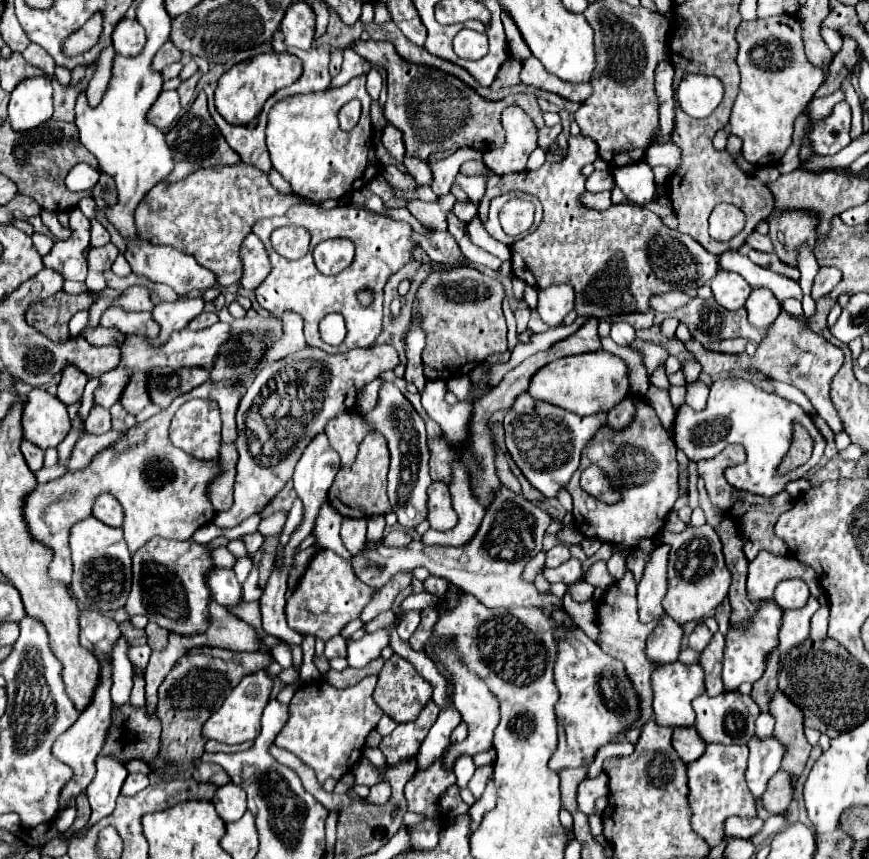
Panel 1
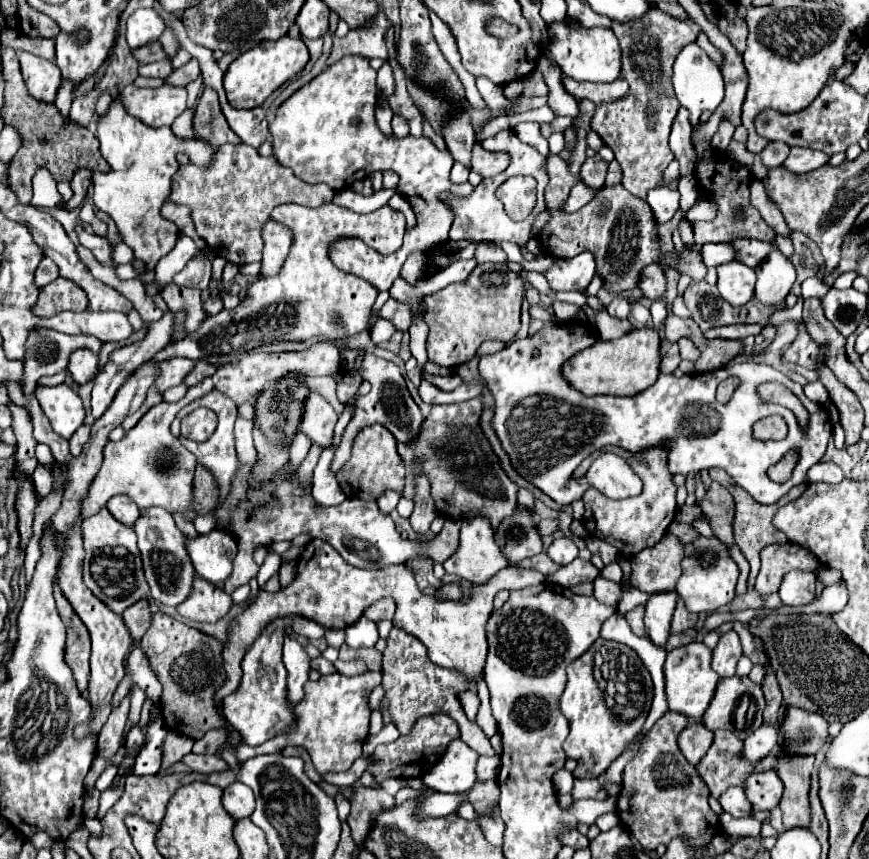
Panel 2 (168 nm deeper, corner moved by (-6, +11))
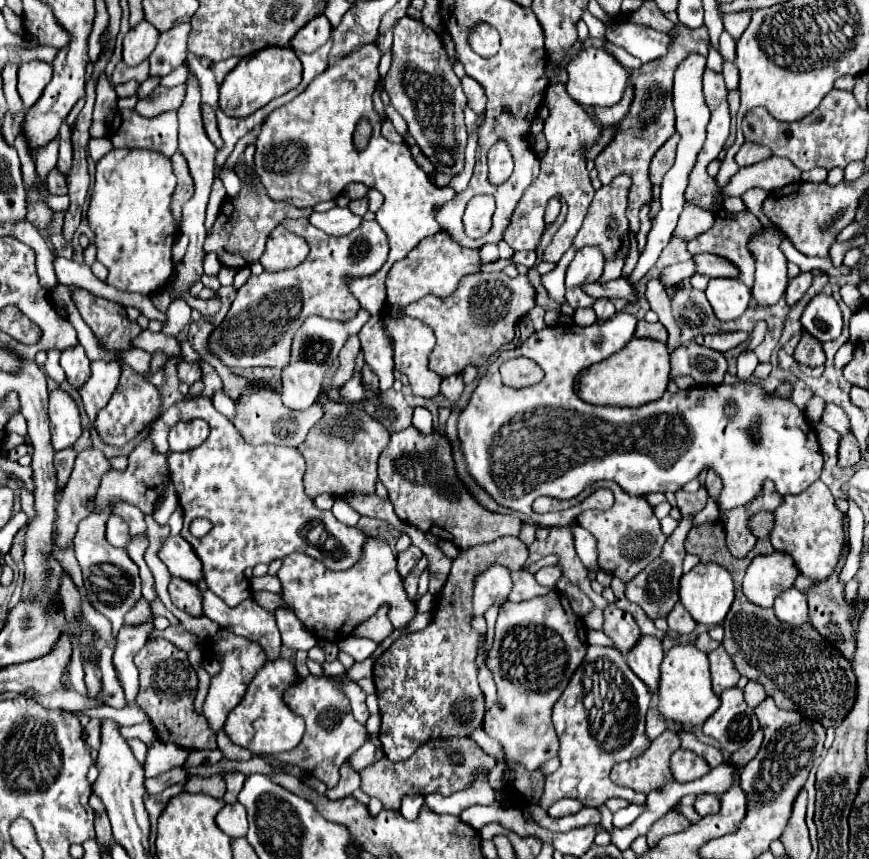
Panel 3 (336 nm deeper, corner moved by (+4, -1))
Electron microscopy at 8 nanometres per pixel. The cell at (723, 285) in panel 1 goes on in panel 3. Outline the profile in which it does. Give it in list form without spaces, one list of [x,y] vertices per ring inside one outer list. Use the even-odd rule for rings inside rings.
[[[710,278],[706,296],[716,318],[722,322],[736,320],[750,304],[750,288],[738,278]]]

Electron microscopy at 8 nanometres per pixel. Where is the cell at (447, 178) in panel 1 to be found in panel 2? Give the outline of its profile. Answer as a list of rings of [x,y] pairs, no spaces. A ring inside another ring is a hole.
[[[342,58],[342,62],[326,68],[280,104],[276,118],[270,124],[270,134],[274,158],[282,166],[292,168],[304,182],[324,182],[332,190],[342,190],[356,180],[368,178],[372,172],[394,170],[400,176],[398,184],[408,186],[402,194],[414,208],[418,224],[416,228],[406,230],[404,244],[398,252],[383,256],[357,238],[340,238],[330,248],[330,260],[334,266],[368,280],[378,290],[388,290],[398,278],[410,252],[426,252],[448,240],[454,210],[440,200],[440,194],[450,192],[452,196],[468,198],[474,192],[474,186],[450,182],[454,158],[448,150],[438,150],[430,138],[386,138],[376,126],[376,104],[376,70],[370,68],[366,58]]]

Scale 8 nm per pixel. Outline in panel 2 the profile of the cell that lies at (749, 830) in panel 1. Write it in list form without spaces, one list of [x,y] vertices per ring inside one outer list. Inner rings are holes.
[[[726,790],[726,794],[722,794],[720,804],[724,808],[724,812],[732,814],[734,818],[748,818],[752,816],[752,804],[748,802],[744,790]]]

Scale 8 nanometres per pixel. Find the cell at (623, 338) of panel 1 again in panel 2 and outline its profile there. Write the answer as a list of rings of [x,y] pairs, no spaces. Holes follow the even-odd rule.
[[[614,298],[612,300],[612,304],[606,308],[608,310],[608,314],[612,316],[612,318],[618,318],[618,320],[628,320],[628,316],[630,316],[630,302],[628,300],[624,300],[624,298]]]

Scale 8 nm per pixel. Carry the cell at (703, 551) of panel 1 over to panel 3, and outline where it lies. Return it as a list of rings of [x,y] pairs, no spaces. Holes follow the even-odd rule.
[[[696,564],[680,580],[680,602],[696,622],[708,626],[720,624],[734,602],[734,582],[730,572],[718,564]]]

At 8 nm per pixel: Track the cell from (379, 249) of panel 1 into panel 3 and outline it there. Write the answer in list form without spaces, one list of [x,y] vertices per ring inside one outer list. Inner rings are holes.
[[[308,218],[282,222],[282,226],[302,236],[310,246],[310,254],[292,270],[250,276],[250,280],[238,290],[228,316],[212,332],[208,342],[212,352],[218,354],[226,366],[282,368],[284,362],[288,362],[292,334],[300,328],[304,318],[316,314],[340,322],[352,320],[360,310],[360,304],[350,294],[346,282],[376,274],[388,256],[386,234],[378,222],[362,222],[352,234],[340,238],[332,238],[322,230],[316,230]]]

